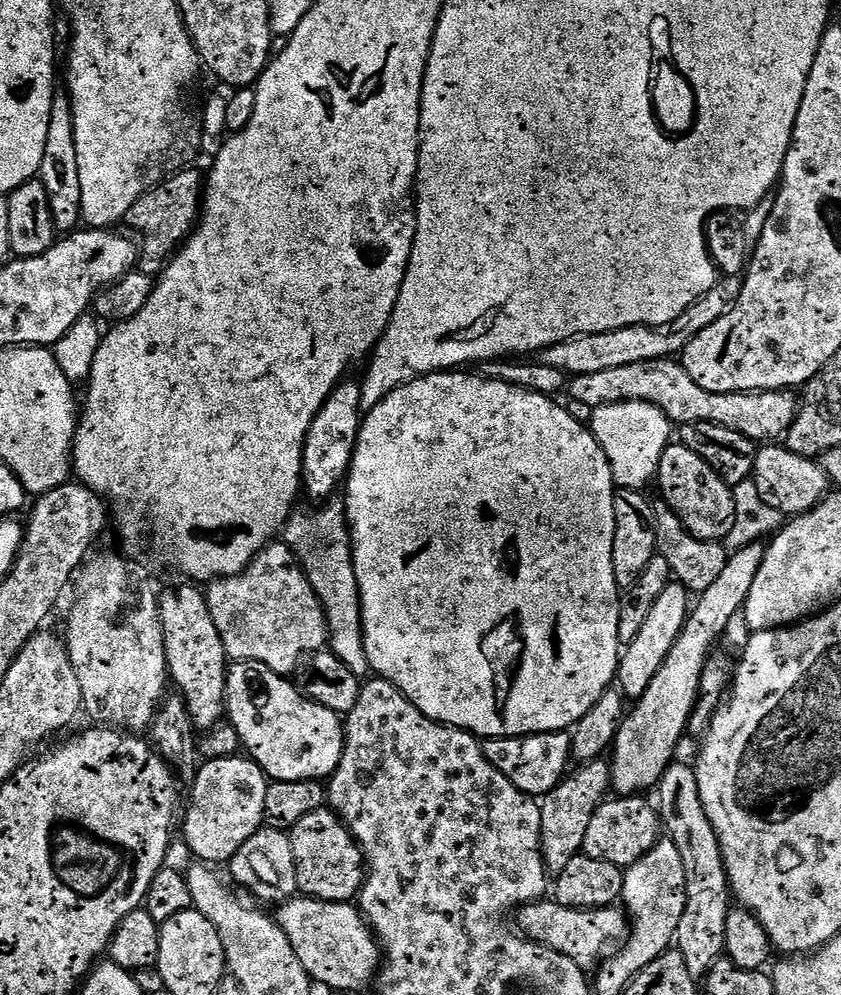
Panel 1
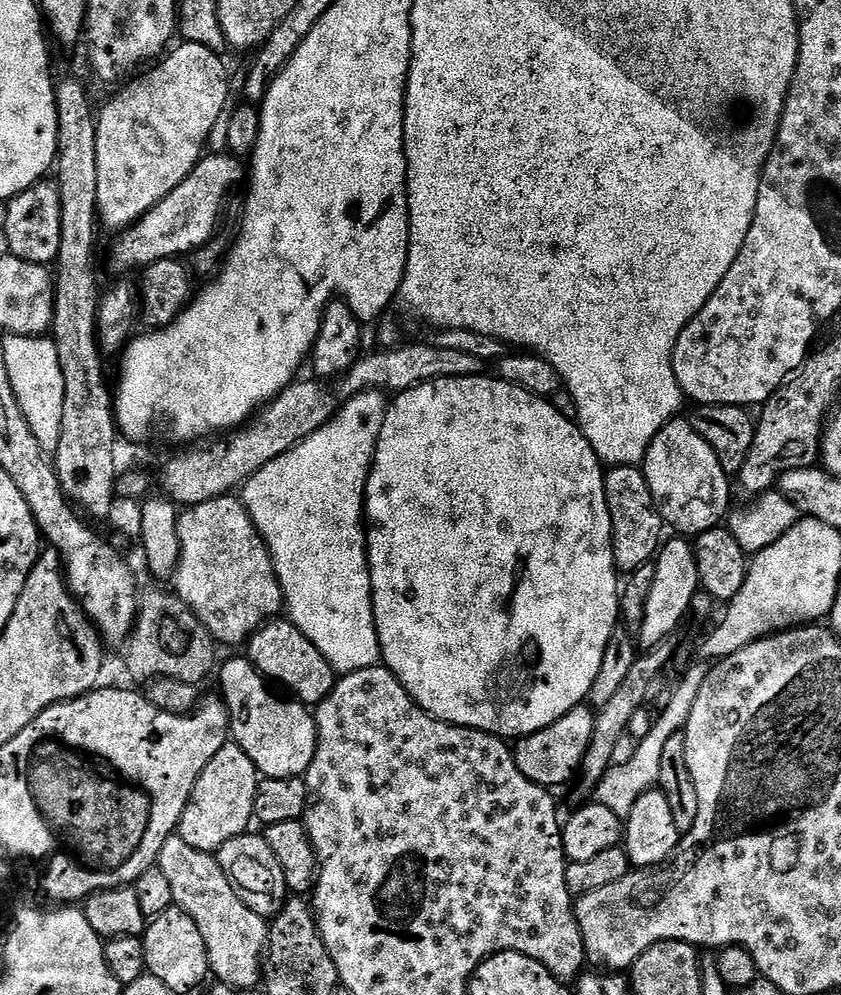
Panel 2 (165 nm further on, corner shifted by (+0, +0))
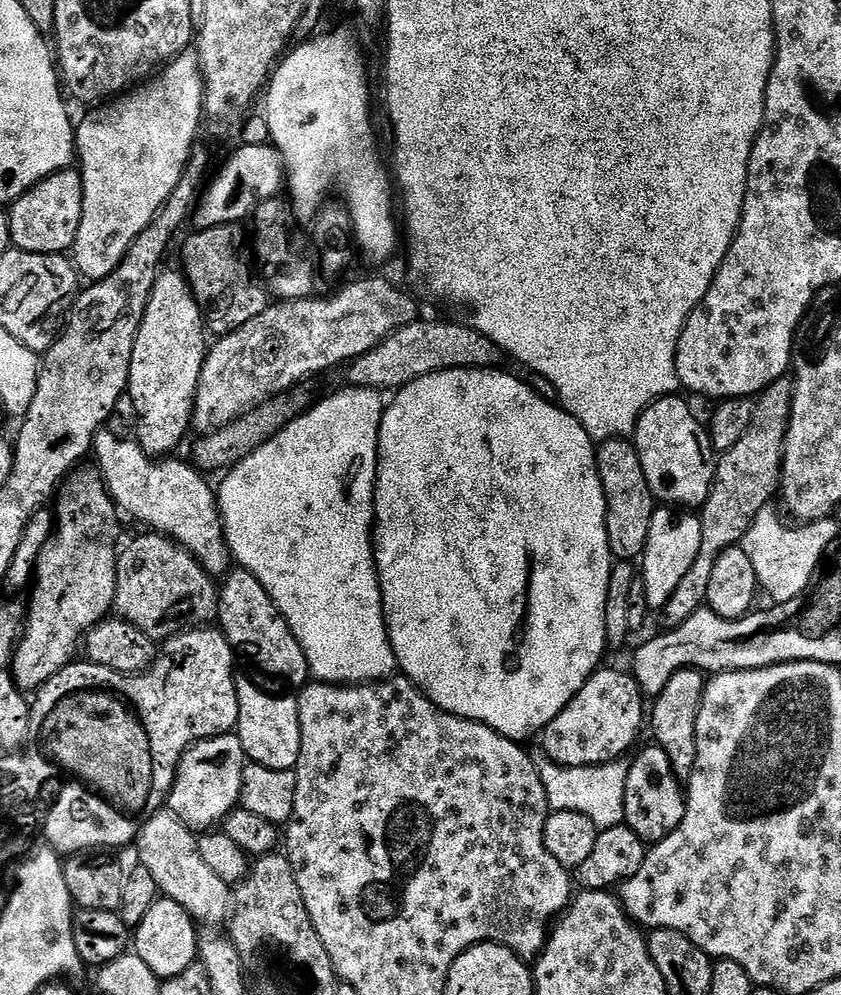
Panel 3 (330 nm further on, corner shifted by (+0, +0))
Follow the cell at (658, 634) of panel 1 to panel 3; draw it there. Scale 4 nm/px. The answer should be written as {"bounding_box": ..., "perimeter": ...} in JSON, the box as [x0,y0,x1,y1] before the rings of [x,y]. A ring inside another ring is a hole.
{"bounding_box":[642,506,702,610],"perimeter":[[[660,506],[653,511],[650,534],[646,538],[642,557],[642,579],[649,609],[662,610],[666,606],[670,594],[674,594],[677,589],[678,582],[682,582],[682,578],[690,574],[690,566],[694,566],[694,558],[698,558],[701,546],[702,526],[699,515],[672,506]]]}

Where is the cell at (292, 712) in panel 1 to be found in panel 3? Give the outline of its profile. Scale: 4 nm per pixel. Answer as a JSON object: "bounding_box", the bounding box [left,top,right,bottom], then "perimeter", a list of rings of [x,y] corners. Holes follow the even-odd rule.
{"bounding_box":[237,678,302,771],"perimeter":[[[244,678],[237,679],[240,722],[238,735],[244,747],[245,757],[251,763],[261,764],[270,770],[293,771],[298,762],[302,734],[298,722],[298,706],[295,699],[288,696],[271,696],[260,688],[255,688]]]}

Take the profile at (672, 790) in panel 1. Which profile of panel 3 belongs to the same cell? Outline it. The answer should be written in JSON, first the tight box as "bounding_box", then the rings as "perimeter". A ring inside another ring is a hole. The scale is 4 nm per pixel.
{"bounding_box":[650,669,705,782],"perimeter":[[[696,669],[679,670],[670,678],[663,692],[653,701],[650,708],[653,741],[666,752],[675,776],[682,782],[686,782],[696,769],[697,718],[698,710],[701,709],[701,699],[704,696],[705,683],[702,672]]]}

